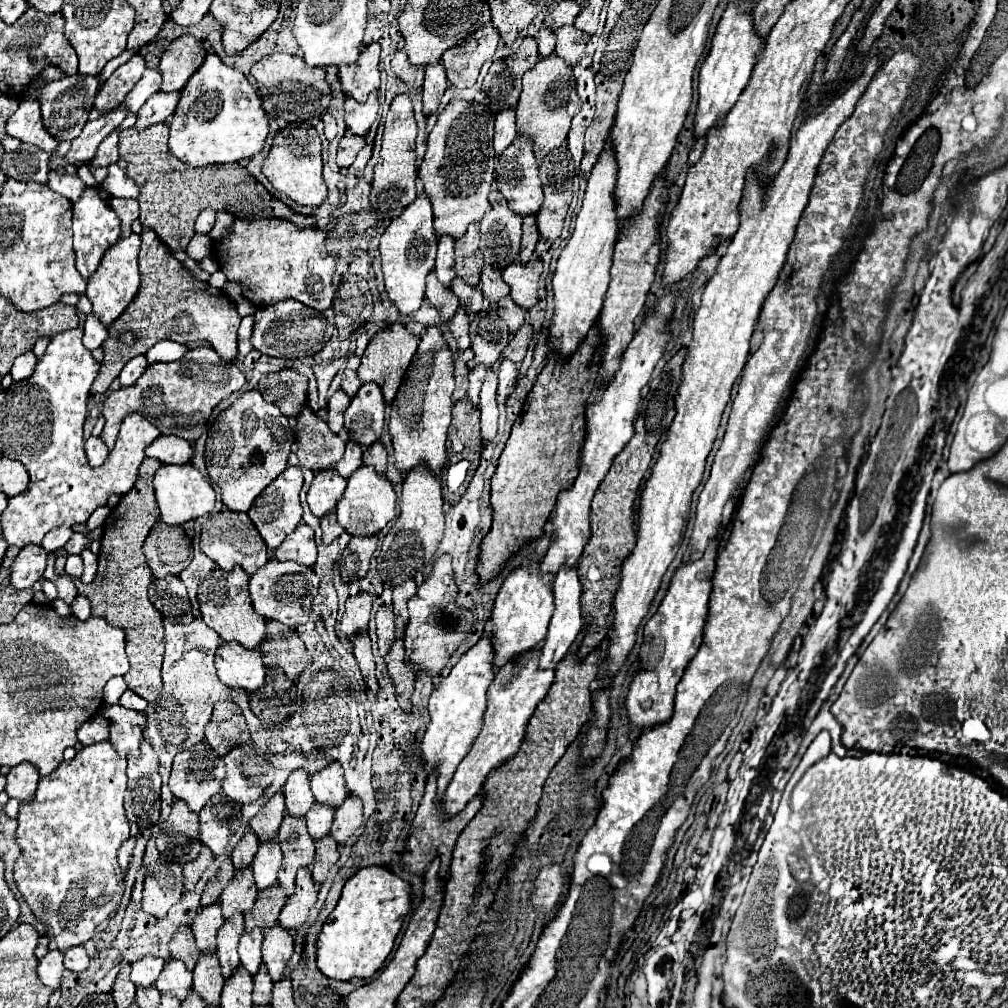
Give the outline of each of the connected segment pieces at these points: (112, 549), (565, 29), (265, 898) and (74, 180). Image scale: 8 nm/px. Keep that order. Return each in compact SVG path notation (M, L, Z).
M144 458L142 466L138 468L138 480L134 488L120 498L120 504L112 508L108 520L104 522L104 536L102 536L102 550L98 554L98 572L92 584L80 584L78 590L92 602L92 614L104 616L112 626L120 626L126 632L126 654L130 660L130 670L124 674L124 680L130 690L142 696L148 702L154 702L162 690L162 658L164 658L164 626L162 614L150 604L148 600L148 586L154 580L144 554L142 544L160 518L152 480L160 462L154 458Z
M566 24L556 30L556 38L558 38L558 44L556 44L554 54L564 58L568 64L576 64L588 42L586 32L578 32L578 28L574 28L574 24L572 26Z
M278 882L270 888L258 892L254 908L244 914L246 932L250 932L250 928L256 928L256 926L270 928L278 920L278 914L282 910L284 902L286 902L286 894L282 892L282 886Z
M56 174L50 178L48 186L58 192L60 196L68 198L70 202L78 202L78 196L82 196L82 192L86 190L86 184L78 177L71 174Z

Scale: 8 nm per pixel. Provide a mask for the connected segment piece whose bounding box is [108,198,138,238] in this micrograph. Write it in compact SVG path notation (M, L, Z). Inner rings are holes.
M110 198L110 208L120 216L122 220L122 238L128 238L132 234L132 222L138 218L138 202L136 200L120 200Z

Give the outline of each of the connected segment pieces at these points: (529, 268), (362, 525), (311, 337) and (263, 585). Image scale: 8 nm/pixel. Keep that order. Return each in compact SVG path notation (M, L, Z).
M532 256L528 264L508 264L502 272L504 282L510 286L510 296L512 300L524 308L530 310L538 304L538 278L542 274L542 258Z
M360 466L348 478L348 486L338 500L336 514L338 514L340 526L352 536L378 534L396 516L396 492L394 492L392 482L384 474L374 472L374 468Z
M282 300L278 304L256 310L252 344L256 350L260 350L266 356L304 358L304 356L314 356L316 352L320 352L324 344L330 340L332 330L334 326L324 318L322 312L314 312L312 308L294 300Z
M272 558L254 576L250 576L248 592L256 614L268 620L278 620L286 626L298 626L308 622L310 604L318 592L318 576L312 570L312 566L304 566L296 562L280 562Z

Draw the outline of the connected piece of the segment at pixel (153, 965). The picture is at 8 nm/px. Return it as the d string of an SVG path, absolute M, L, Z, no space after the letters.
M146 956L138 962L132 962L132 974L130 974L130 980L136 984L136 986L152 986L156 982L156 978L160 976L164 968L164 960L158 958L158 956Z

